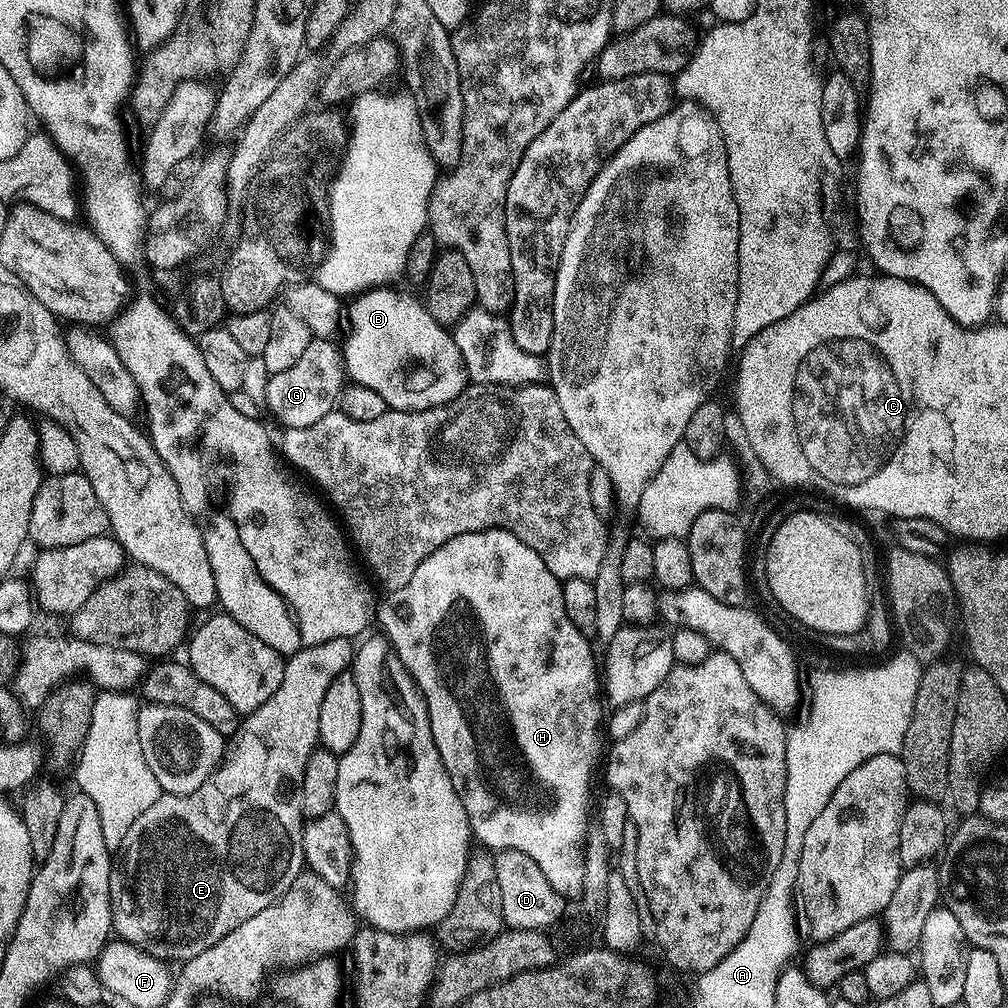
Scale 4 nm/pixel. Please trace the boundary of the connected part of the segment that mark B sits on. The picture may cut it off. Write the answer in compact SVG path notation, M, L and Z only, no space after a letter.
M377 286L359 293L347 305L348 337L342 343L344 370L353 385L374 390L382 394L389 409L397 412L421 412L427 408L437 408L449 404L459 396L469 383L468 371L464 369L464 359L454 342L451 331L428 313L427 307L420 304L408 292L395 292L392 286Z

